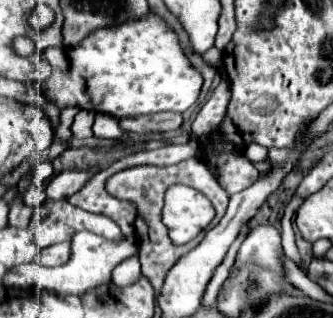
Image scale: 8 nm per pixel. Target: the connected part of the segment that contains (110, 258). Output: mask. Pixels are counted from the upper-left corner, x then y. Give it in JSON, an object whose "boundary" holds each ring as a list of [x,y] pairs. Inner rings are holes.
{"boundary":[[[77,232],[71,240],[71,256],[63,266],[55,268],[43,268],[43,278],[41,278],[41,288],[51,290],[51,292],[65,292],[65,294],[83,294],[85,290],[109,282],[113,268],[129,258],[131,254],[137,254],[137,236],[123,236],[119,242],[109,242],[101,236],[95,236],[91,232]]]}

